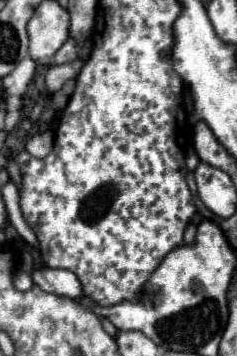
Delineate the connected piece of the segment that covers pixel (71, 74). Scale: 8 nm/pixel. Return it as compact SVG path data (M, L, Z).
M73 61L67 65L53 65L49 67L47 75L45 75L45 87L49 93L57 93L69 79L75 79L81 71L83 61Z

